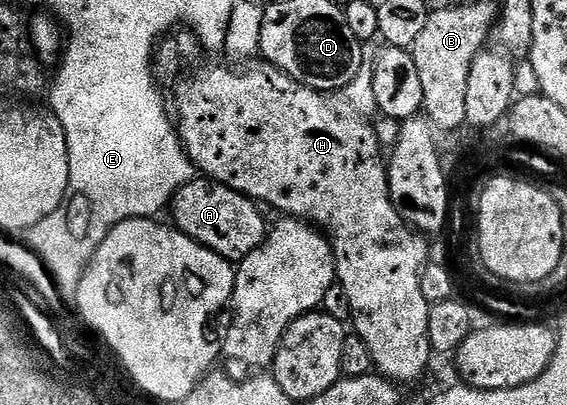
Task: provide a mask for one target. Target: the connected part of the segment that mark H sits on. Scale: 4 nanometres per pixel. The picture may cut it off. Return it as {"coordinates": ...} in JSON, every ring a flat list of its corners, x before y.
{"coordinates":[[191,31,170,32,155,49,153,76,171,102,171,113,175,118,177,135,181,138,181,145,185,148,185,154,193,161,194,170,200,171,210,181,218,181,235,191,239,191,243,196,251,198,252,201,258,202,262,206,270,205,271,208,278,209,281,215,285,217,295,217,320,227,325,236,328,237,329,244,333,247,333,260,337,262,336,280,343,287,343,291,347,291,347,296,351,299,352,328,354,325,357,328,354,329,356,336,361,337,363,343,367,343,367,351,371,351,374,370,380,373,382,377,388,377,390,381,398,383,419,380,429,365,429,357,431,358,429,336,427,335,430,305,427,303,427,299,423,299,423,287,421,286,421,270,425,268,431,254,429,254,429,245,425,242,428,240,406,225,389,197,389,175,386,162,383,160,383,153,381,157,381,145,377,142,376,131,369,126,368,120,356,115,344,117,343,114,336,113,325,102,328,100,316,89,309,89,305,85,300,85,295,79,287,76,283,70,276,69,273,65,249,63,246,64,249,65,246,69,228,69,227,66,216,65,215,62,208,61,208,59,213,60,207,56,207,51]]}

